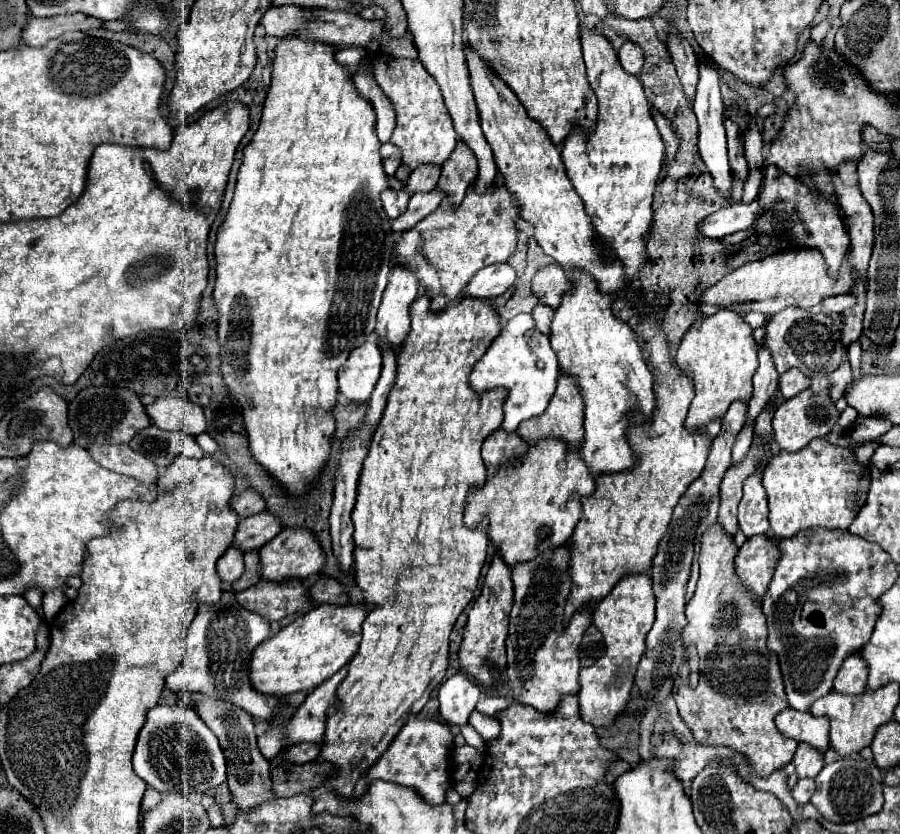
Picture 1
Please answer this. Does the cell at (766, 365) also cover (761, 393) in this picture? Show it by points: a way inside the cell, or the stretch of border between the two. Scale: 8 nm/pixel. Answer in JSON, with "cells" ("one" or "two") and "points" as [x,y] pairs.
{"cells":"one","points":[[766,379]]}

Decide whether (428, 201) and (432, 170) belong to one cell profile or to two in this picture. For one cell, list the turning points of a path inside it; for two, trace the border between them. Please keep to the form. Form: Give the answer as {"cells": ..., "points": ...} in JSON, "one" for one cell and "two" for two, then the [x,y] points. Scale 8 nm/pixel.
{"cells":"two","points":[[410,195],[421,192],[428,192],[433,190],[433,188],[437,187]]}

